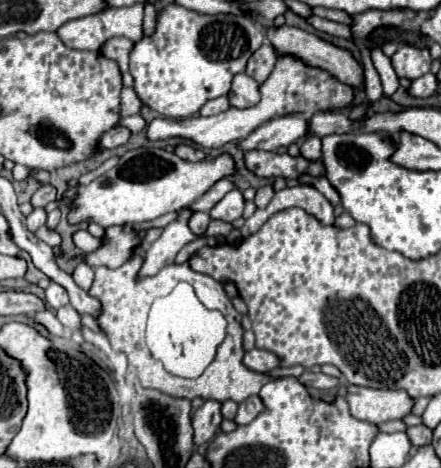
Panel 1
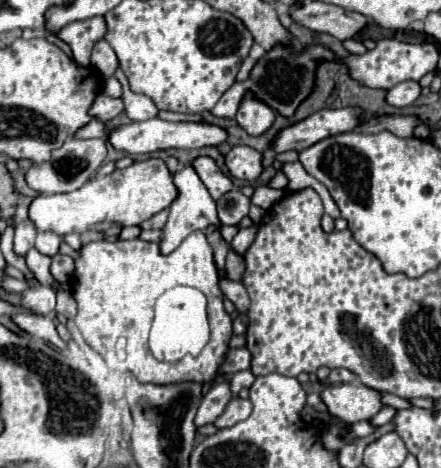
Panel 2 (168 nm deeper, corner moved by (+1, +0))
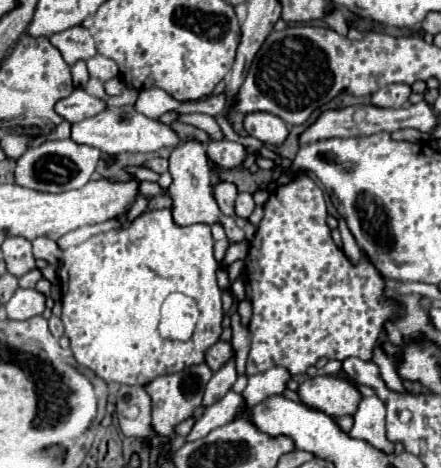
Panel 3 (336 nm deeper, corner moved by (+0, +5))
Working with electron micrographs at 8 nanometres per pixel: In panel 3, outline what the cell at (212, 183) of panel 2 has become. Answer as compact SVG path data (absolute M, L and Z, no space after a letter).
M216 183L216 187L214 187L214 199L216 199L216 203L224 215L234 217L236 195L238 195L238 191L236 191L234 183Z

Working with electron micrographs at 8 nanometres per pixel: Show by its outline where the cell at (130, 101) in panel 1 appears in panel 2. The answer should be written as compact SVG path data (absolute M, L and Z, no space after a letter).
M99 94L95 96L91 108L89 108L89 114L101 122L109 122L113 120L119 112L123 112L123 100L121 98L109 98L105 94Z

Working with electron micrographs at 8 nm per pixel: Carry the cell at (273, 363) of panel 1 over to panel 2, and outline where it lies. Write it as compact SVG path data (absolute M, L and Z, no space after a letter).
M231 348L225 356L225 362L219 366L219 376L233 376L235 372L249 370L251 366L251 354L247 348Z

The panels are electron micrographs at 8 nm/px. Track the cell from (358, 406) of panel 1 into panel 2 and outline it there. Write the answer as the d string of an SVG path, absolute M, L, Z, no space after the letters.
M331 384L321 392L321 400L327 406L329 414L343 422L361 422L371 420L381 408L381 396L373 388L363 384Z

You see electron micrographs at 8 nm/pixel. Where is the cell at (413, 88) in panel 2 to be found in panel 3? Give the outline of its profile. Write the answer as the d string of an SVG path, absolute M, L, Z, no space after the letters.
M392 83L372 95L372 105L376 105L376 107L402 107L408 103L410 93L412 93L410 85Z

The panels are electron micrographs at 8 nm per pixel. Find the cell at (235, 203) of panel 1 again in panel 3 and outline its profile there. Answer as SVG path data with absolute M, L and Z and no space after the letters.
M238 193L236 197L236 203L234 203L234 211L236 211L236 217L244 217L248 219L250 213L254 209L254 199L250 193Z

